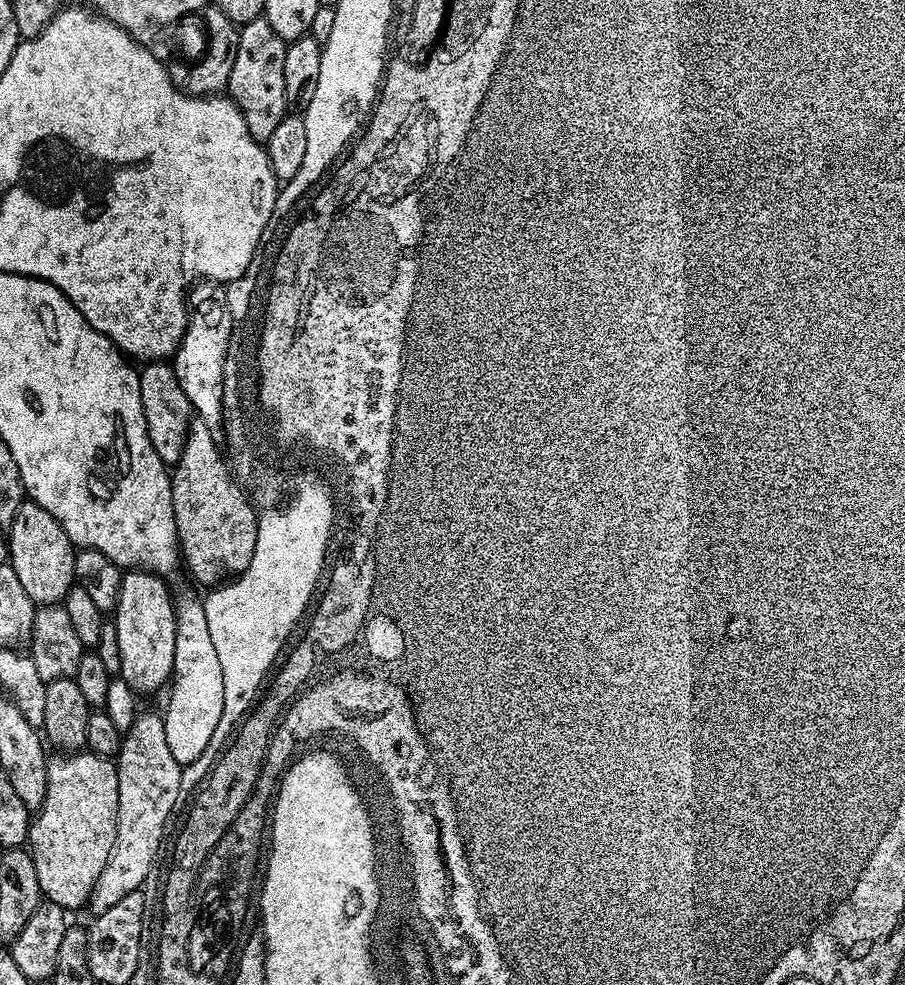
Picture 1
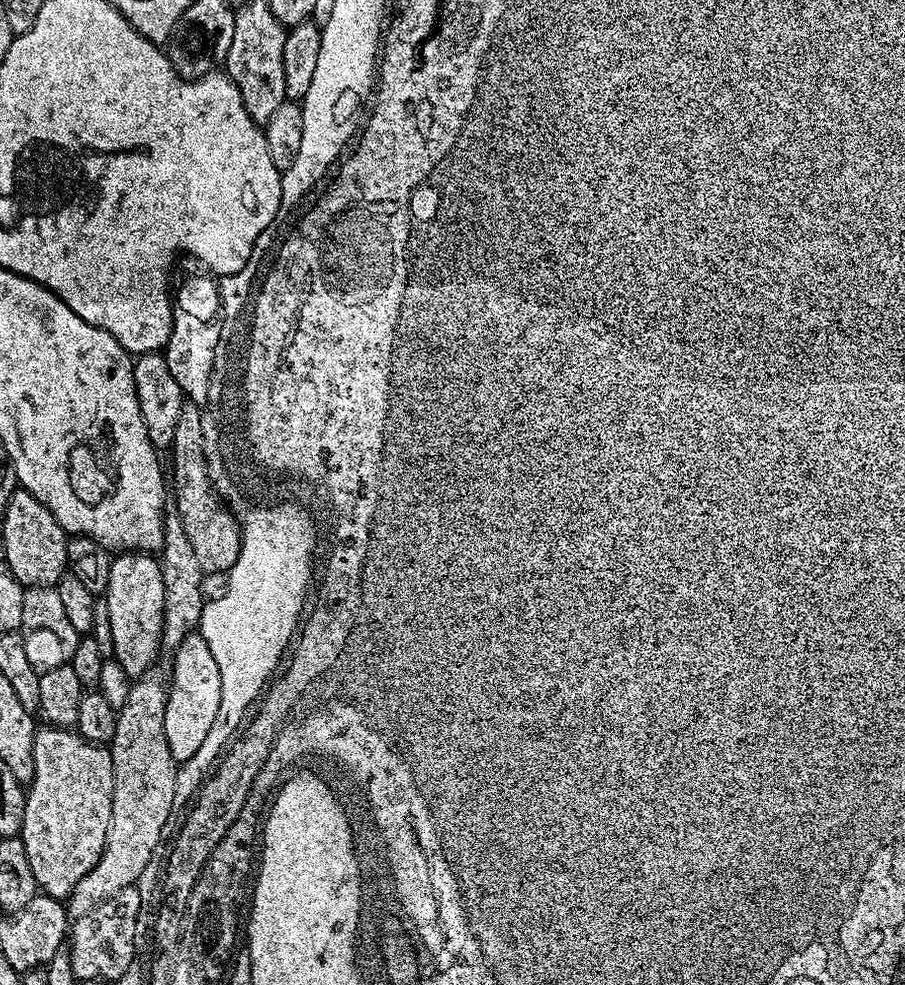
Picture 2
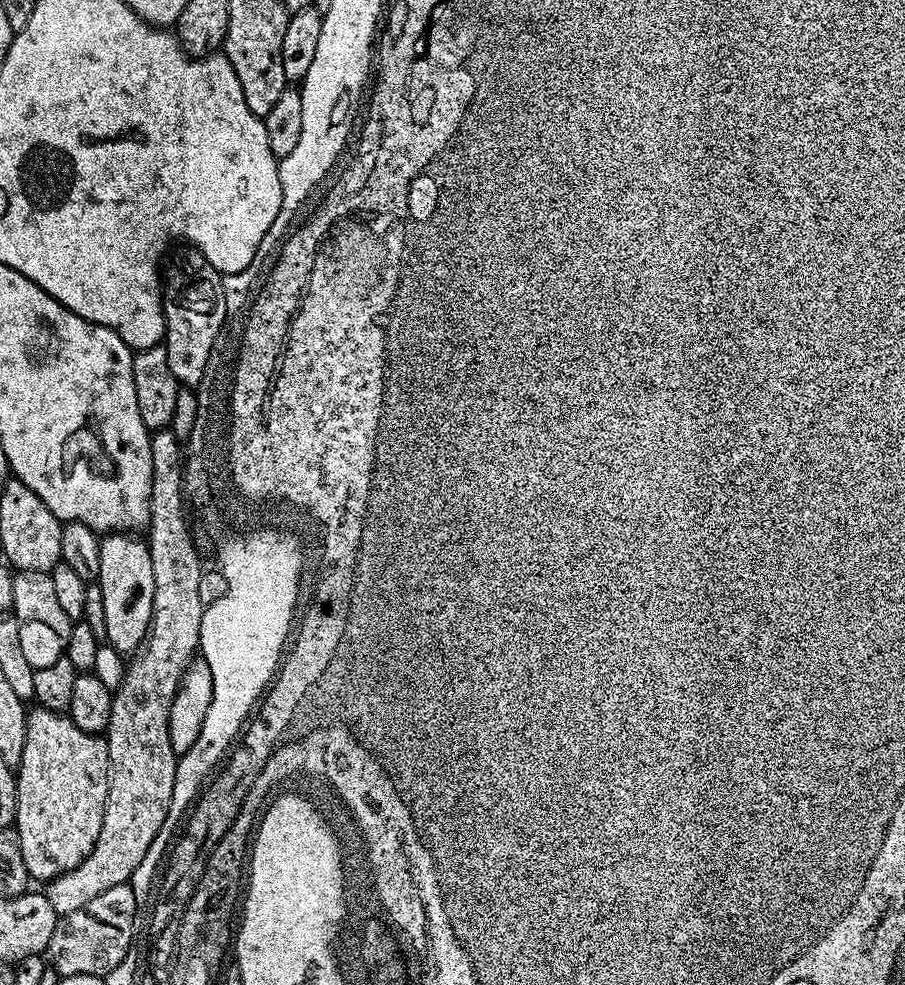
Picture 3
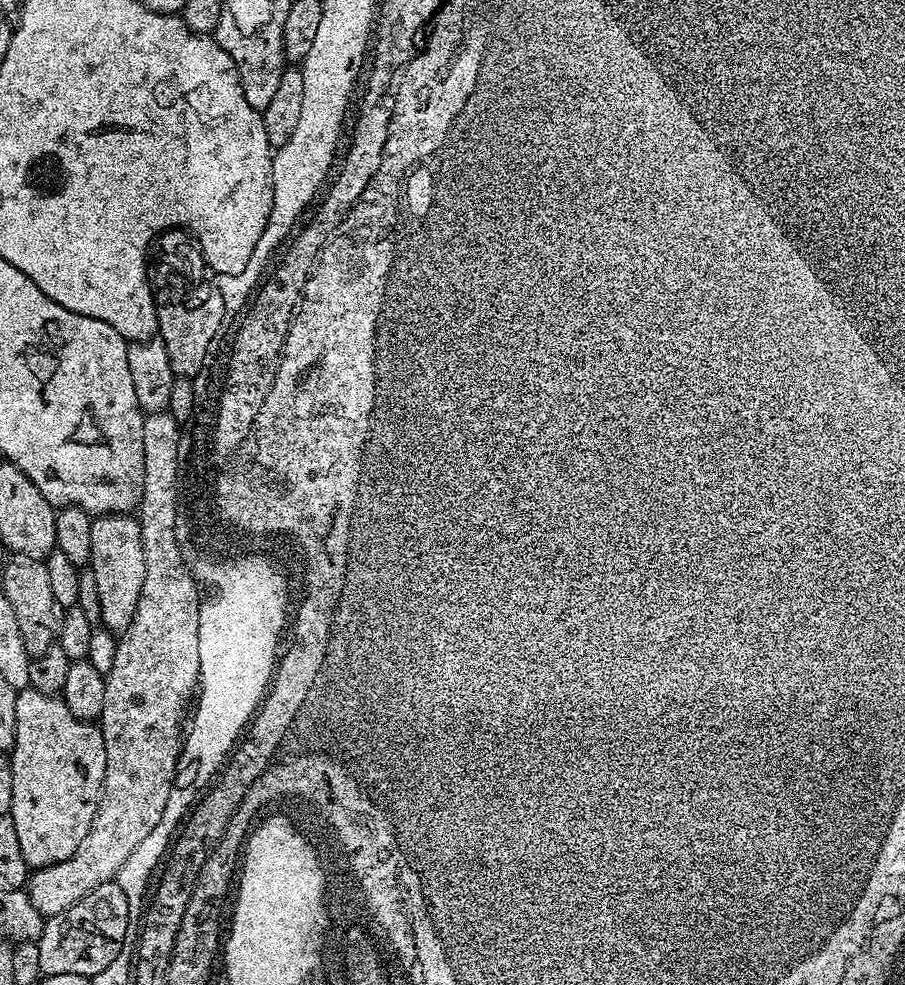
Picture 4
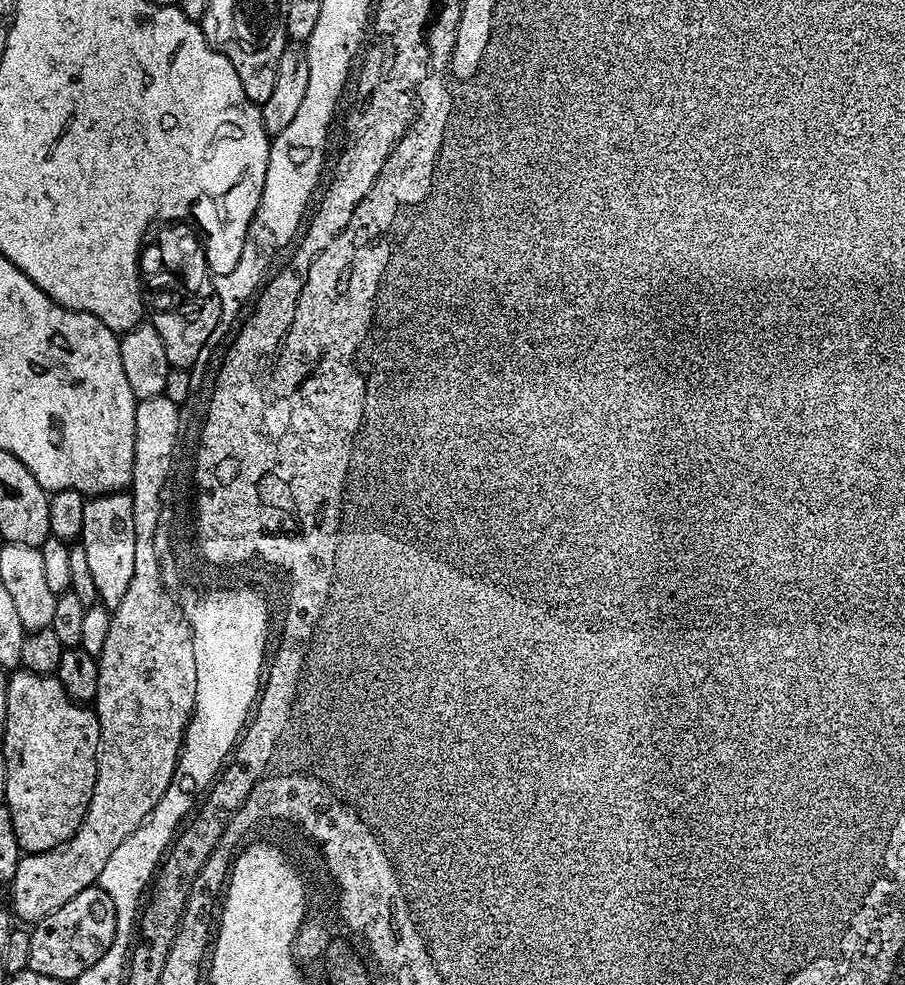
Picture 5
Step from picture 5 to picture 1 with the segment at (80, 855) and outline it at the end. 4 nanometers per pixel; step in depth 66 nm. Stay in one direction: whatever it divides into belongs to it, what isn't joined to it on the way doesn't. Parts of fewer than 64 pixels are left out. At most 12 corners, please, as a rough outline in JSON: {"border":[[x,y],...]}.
{"border":[[134,720],[115,757],[110,858],[99,914],[141,891],[182,766],[164,724]]}

